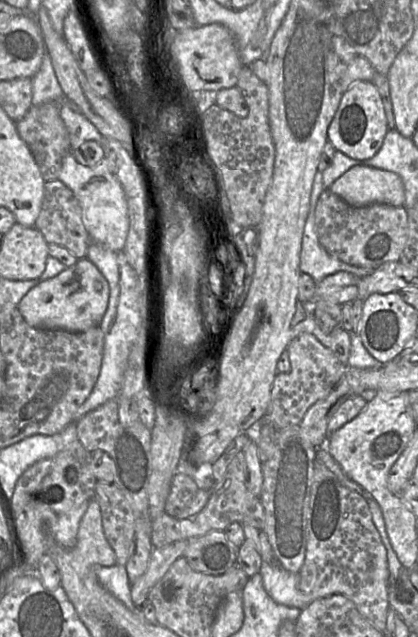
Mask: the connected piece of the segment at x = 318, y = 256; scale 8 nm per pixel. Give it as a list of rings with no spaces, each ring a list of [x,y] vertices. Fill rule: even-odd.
[[[317,171],[310,196],[310,209],[303,232],[300,270],[302,273],[312,276],[317,283],[326,276],[340,271],[363,278],[375,269],[361,269],[349,265],[329,254],[319,242],[315,226],[315,208],[324,189],[322,172]]]

